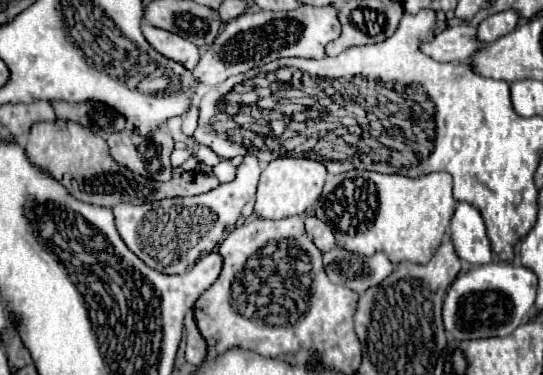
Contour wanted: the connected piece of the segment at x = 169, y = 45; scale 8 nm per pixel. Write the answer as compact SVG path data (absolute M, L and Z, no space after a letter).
M143 21L141 29L143 29L143 35L149 41L149 45L155 51L163 53L163 57L185 65L185 69L189 69L189 71L195 69L195 65L199 63L199 49L191 41L187 41L175 33L157 29L157 27L149 25L147 21Z

